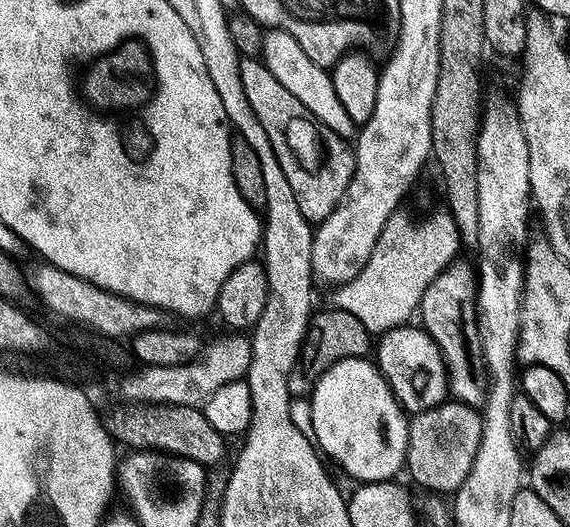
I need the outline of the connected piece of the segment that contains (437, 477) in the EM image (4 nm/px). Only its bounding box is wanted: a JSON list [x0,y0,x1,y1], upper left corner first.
[406,401,482,493]

